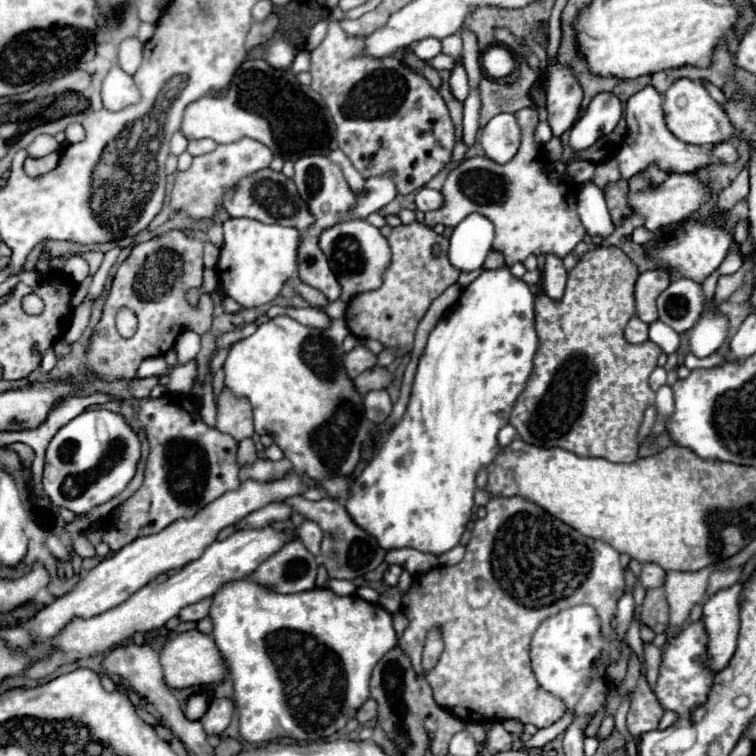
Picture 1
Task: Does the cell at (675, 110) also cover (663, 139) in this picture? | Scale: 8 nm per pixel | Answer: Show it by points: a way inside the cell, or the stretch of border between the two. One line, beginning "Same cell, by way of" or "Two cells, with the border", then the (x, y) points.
Two cells, with the border (662, 95), (662, 109), (667, 128), (679, 140), (687, 144), (701, 146), (714, 146), (715, 144), (729, 141)

